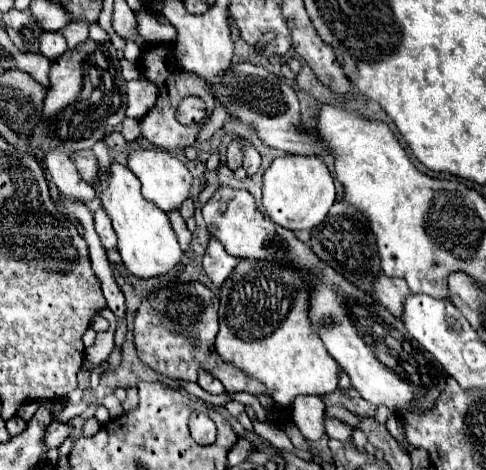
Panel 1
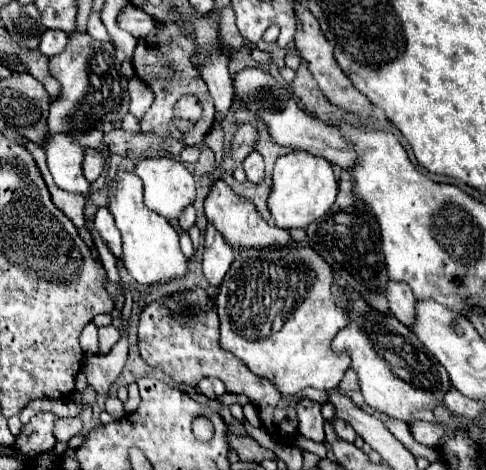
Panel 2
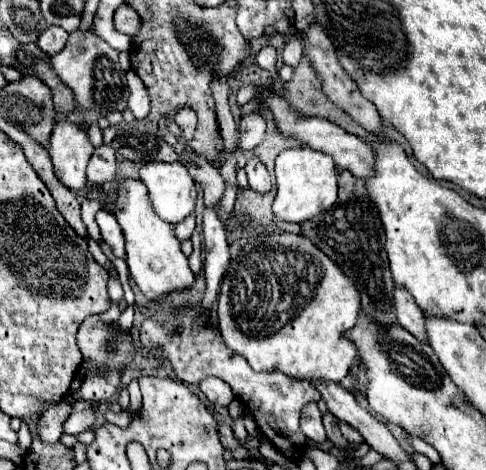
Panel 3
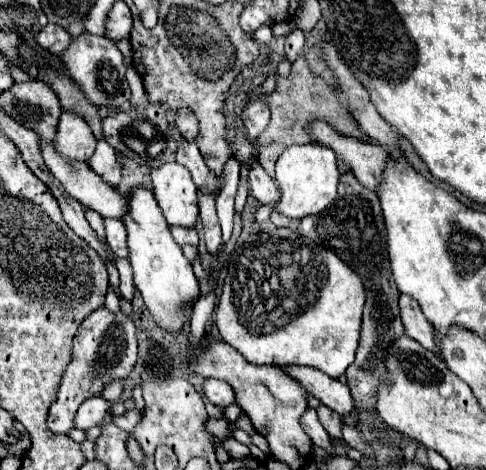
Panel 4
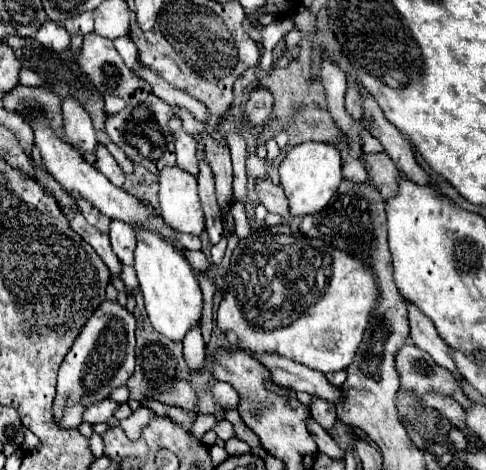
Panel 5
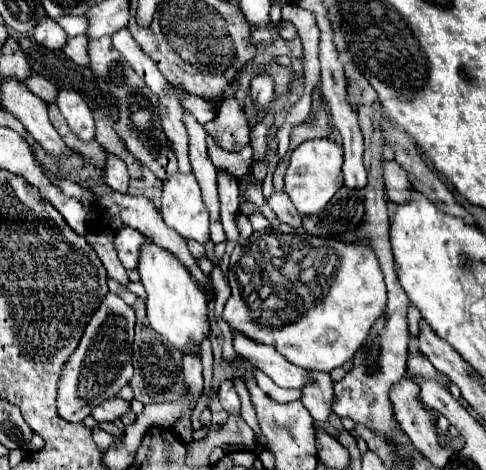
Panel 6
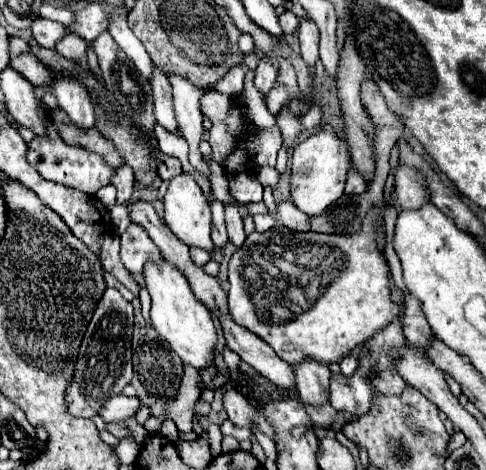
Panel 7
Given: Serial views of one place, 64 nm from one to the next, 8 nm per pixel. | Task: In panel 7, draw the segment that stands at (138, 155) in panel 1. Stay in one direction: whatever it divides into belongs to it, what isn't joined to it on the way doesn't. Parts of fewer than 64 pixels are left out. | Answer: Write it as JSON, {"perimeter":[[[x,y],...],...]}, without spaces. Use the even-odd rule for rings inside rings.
{"perimeter":[[[176,176],[172,178],[168,192],[164,196],[164,222],[172,232],[176,232],[178,240],[182,240],[186,246],[196,246],[206,252],[214,250],[214,244],[210,240],[212,230],[212,216],[210,216],[210,204],[204,198],[200,186],[194,182],[192,176]]]}

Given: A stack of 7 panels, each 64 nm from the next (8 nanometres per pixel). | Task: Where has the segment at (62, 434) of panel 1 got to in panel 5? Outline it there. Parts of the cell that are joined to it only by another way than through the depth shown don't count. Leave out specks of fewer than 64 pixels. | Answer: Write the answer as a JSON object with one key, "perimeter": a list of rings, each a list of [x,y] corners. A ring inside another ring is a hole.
{"perimeter":[[[106,398],[106,400],[102,400],[100,404],[92,404],[92,406],[86,408],[84,420],[90,422],[90,424],[96,424],[96,422],[108,422],[108,420],[114,416],[114,410],[116,410],[118,406],[120,406],[118,402]]]}

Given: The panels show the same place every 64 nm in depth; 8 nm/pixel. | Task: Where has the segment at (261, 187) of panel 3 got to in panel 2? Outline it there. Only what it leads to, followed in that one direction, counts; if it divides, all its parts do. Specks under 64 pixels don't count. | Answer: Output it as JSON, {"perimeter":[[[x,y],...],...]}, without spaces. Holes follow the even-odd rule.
{"perimeter":[[[256,150],[244,160],[242,168],[246,170],[248,182],[254,182],[254,184],[264,182],[264,178],[266,178],[266,174],[264,174],[264,160],[262,160],[262,156]]]}

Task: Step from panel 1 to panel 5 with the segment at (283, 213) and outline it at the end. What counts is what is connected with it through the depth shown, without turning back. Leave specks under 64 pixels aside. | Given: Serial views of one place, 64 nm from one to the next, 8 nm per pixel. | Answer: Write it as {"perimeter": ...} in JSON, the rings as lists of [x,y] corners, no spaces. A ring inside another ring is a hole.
{"perimeter":[[[304,142],[294,146],[280,164],[280,182],[288,196],[292,216],[306,216],[320,212],[330,202],[330,198],[334,196],[336,188],[342,182],[340,168],[342,168],[342,158],[336,144]]]}

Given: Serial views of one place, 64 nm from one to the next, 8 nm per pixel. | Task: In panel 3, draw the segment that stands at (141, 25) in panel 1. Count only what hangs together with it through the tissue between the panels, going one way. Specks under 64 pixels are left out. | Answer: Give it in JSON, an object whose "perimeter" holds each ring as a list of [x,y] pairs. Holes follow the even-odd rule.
{"perimeter":[[[122,4],[116,12],[114,12],[114,28],[122,34],[134,36],[140,28],[140,20],[136,18],[136,12],[132,8],[128,8],[128,4]]]}

